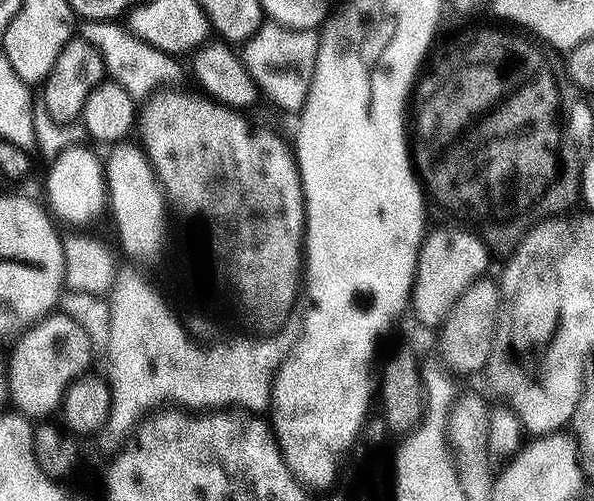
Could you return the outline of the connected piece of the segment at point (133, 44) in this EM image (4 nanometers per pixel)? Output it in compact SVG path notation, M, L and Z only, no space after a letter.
M90 19L81 24L83 26L79 35L86 45L97 54L99 52L108 79L120 84L134 99L142 90L147 90L156 82L163 81L166 77L178 77L183 68L172 55L132 34L124 25L117 24L119 23L113 20Z

